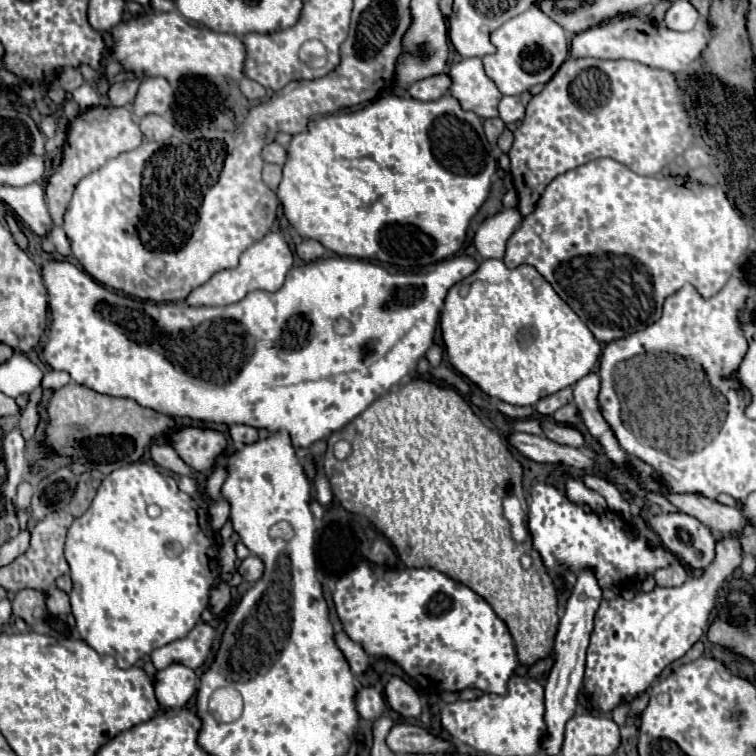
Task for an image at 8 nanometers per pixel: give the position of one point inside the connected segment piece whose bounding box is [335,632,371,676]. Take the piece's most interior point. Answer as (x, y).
(357, 657)

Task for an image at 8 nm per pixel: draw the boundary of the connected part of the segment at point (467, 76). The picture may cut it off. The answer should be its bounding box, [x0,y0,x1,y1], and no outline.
[449,58,501,118]

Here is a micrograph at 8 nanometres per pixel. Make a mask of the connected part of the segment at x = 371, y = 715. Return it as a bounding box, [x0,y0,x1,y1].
[357,686,385,722]

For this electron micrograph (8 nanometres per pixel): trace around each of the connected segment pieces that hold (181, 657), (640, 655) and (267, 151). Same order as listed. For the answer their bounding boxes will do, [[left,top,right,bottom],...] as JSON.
[[151,622,213,670],[585,536,741,714],[261,142,287,166]]

